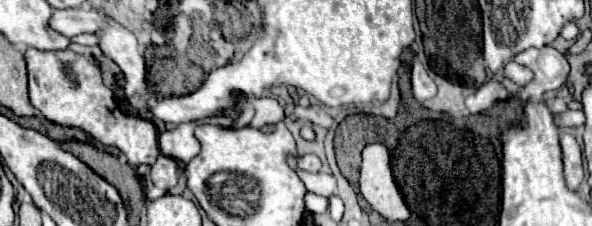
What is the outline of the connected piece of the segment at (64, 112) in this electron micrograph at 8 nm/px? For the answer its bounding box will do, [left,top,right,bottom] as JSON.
[24,47,158,167]

